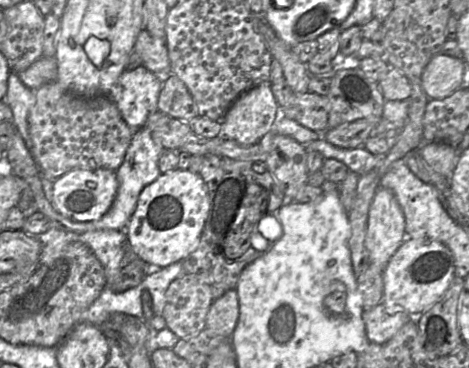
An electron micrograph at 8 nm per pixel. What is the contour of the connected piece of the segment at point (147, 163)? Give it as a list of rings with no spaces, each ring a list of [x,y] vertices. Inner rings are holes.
[[[142,127],[134,133],[131,143],[126,151],[124,160],[120,167],[115,171],[118,180],[118,191],[110,209],[98,220],[79,222],[67,218],[58,213],[52,206],[51,202],[46,198],[41,198],[36,203],[36,211],[47,216],[52,227],[61,230],[68,230],[75,233],[85,233],[88,231],[97,231],[105,229],[124,230],[127,227],[132,214],[135,211],[137,201],[141,191],[150,183],[154,182],[161,174],[158,161],[162,150],[161,144],[157,143],[151,136],[146,127]]]

